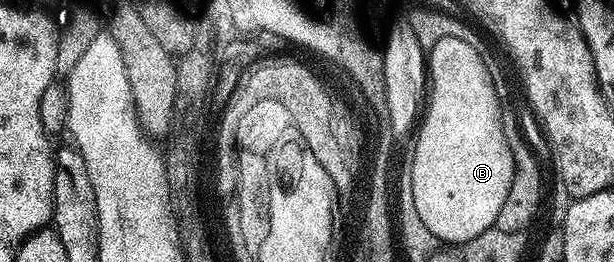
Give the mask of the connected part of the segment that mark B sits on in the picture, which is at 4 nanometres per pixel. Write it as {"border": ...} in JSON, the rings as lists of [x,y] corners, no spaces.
{"border":[[[446,37],[427,52],[426,66],[430,76],[430,98],[422,115],[424,124],[420,127],[416,152],[412,155],[410,166],[415,207],[418,208],[418,217],[422,217],[422,225],[426,225],[434,237],[442,237],[442,241],[447,243],[466,244],[478,237],[478,233],[486,233],[495,228],[498,212],[506,201],[516,166],[510,145],[506,145],[499,99],[484,64],[484,56],[464,41]]]}

